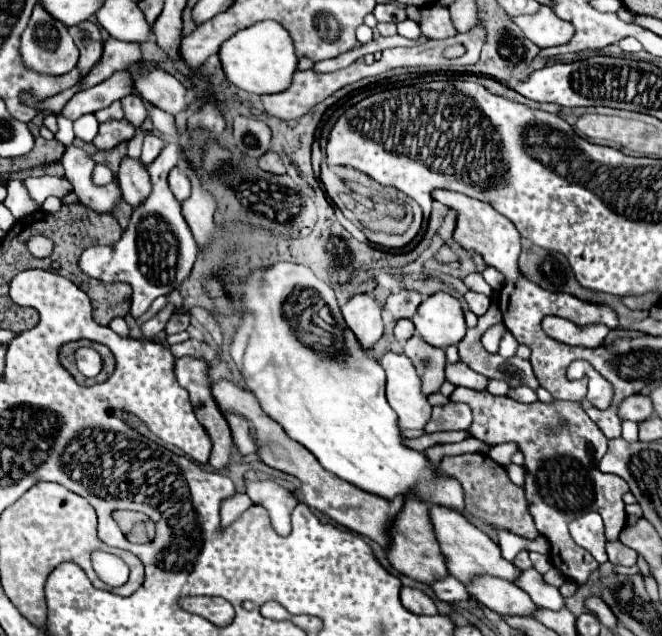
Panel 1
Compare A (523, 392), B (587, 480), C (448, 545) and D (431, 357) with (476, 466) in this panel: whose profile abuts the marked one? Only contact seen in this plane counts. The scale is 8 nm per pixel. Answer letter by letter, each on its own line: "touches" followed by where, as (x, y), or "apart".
A: apart
B: touches (528, 510)
C: touches (479, 528)
D: apart

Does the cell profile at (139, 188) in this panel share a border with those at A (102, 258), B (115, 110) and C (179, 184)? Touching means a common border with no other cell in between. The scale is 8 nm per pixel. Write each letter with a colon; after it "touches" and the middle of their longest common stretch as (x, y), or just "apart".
A: touches (150, 182)
B: apart
C: apart

